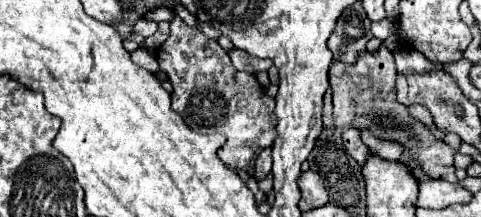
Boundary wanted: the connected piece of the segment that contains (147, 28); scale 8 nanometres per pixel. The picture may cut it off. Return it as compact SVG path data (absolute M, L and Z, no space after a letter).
M138 20L138 22L134 24L134 34L140 34L140 36L148 38L148 36L152 36L154 32L156 32L156 22L146 22L146 20Z

